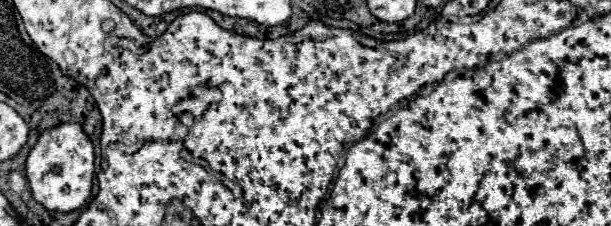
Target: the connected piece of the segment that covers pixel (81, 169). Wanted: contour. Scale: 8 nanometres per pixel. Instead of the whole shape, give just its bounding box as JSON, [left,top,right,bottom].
[26,122,94,210]

